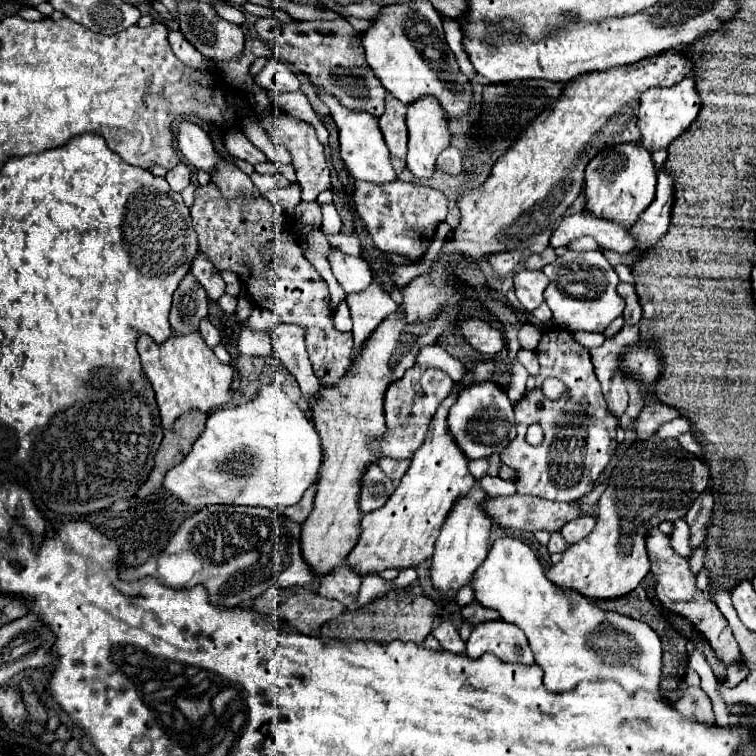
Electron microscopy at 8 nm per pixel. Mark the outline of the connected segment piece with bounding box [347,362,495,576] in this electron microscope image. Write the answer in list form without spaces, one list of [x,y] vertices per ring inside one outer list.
[[[479,362],[473,372],[465,374],[465,380],[461,384],[453,386],[453,392],[441,402],[439,410],[435,412],[427,438],[423,446],[415,452],[411,466],[407,474],[401,478],[393,496],[385,502],[383,508],[363,516],[361,520],[363,534],[353,552],[347,556],[347,566],[359,570],[359,576],[381,574],[387,568],[397,568],[397,570],[415,568],[433,556],[433,544],[439,536],[439,530],[451,506],[459,496],[469,492],[471,484],[475,482],[475,478],[467,470],[467,460],[463,452],[459,452],[457,444],[453,444],[453,438],[447,434],[445,428],[447,412],[455,402],[459,390],[463,390],[469,382],[489,380],[493,368],[495,368],[493,362]]]

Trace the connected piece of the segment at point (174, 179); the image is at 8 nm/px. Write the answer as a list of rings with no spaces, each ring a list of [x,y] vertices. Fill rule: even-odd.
[[[177,164],[177,168],[167,172],[165,180],[169,182],[173,192],[183,192],[189,186],[189,182],[191,182],[191,170],[185,164]]]

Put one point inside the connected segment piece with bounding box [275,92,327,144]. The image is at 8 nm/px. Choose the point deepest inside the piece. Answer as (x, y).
(296, 104)

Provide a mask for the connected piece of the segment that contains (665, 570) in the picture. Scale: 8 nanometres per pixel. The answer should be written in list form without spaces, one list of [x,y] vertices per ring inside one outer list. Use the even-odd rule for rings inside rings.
[[[649,528],[647,536],[645,536],[645,546],[647,546],[647,554],[651,560],[651,574],[655,576],[655,590],[657,590],[657,598],[661,600],[661,604],[681,616],[685,616],[695,630],[711,644],[711,648],[715,650],[715,654],[719,656],[719,660],[725,666],[733,666],[741,662],[741,652],[737,648],[737,642],[733,638],[733,634],[729,632],[729,624],[725,620],[725,616],[721,616],[719,608],[711,602],[711,594],[709,592],[699,592],[695,586],[695,574],[689,570],[689,564],[683,556],[677,556],[677,552],[673,552],[673,548],[669,548],[669,540],[663,532],[659,532],[657,528]]]

